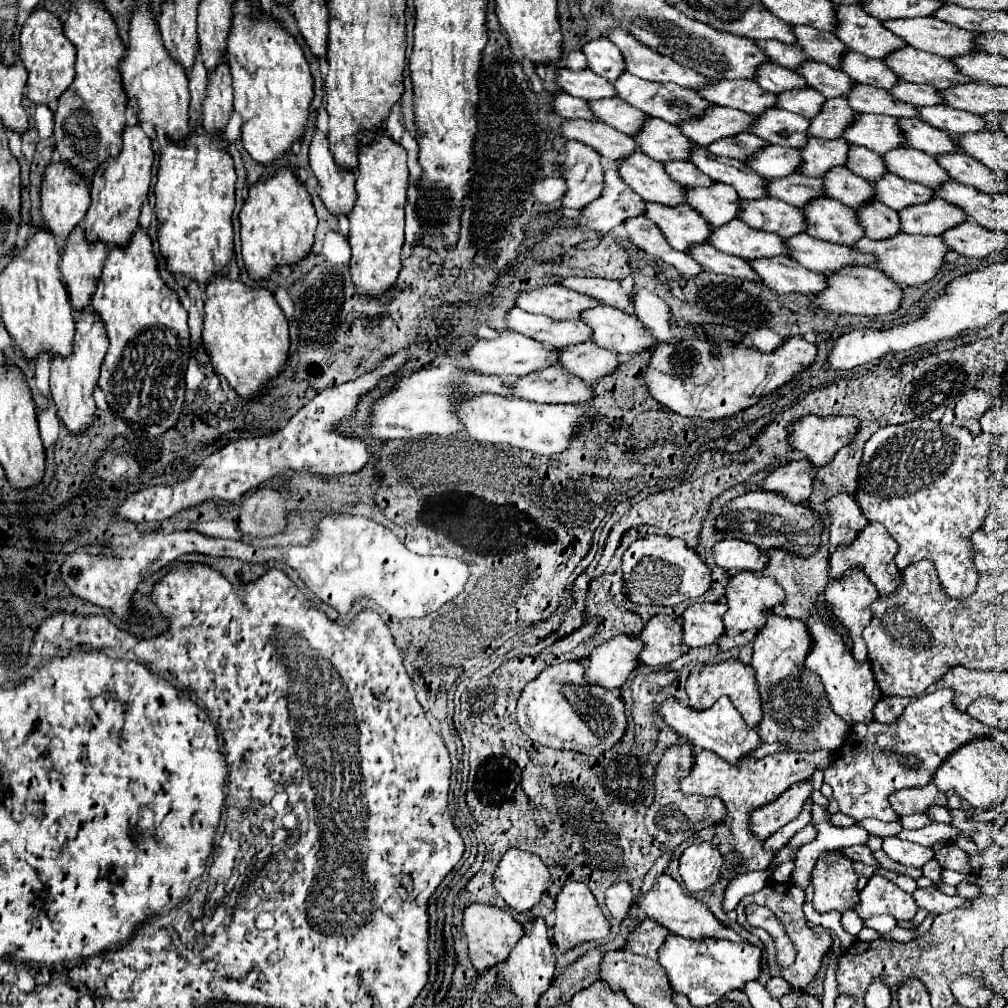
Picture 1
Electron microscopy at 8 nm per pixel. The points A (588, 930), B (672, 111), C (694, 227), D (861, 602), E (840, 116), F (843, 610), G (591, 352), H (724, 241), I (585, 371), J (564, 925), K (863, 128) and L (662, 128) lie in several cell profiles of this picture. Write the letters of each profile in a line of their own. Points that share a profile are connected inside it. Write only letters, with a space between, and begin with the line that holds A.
A J
B
C
D F
E
G I
H
K
L

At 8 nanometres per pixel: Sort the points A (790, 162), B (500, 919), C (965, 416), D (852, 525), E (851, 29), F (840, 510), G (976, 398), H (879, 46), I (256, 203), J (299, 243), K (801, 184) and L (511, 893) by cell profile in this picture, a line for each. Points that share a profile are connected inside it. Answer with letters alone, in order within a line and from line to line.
A
B
C G
D F
E H
I J
K
L

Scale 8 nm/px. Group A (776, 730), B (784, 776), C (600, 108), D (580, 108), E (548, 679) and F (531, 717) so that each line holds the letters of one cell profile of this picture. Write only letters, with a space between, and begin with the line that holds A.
A
B
C
D
E F

